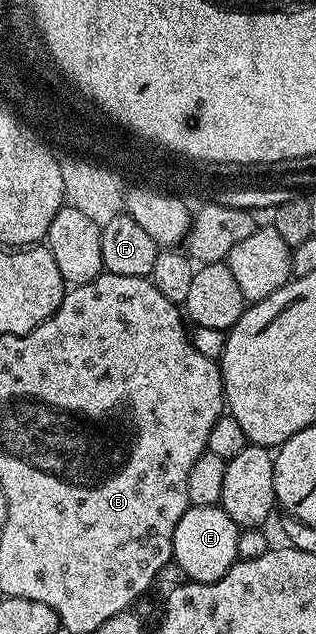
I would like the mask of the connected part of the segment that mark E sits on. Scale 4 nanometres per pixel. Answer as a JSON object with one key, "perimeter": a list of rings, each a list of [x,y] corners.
{"perimeter":[[[190,505],[179,517],[179,525],[175,525],[173,534],[173,558],[179,570],[185,574],[186,580],[195,583],[214,583],[222,579],[237,558],[237,536],[239,528],[231,517],[219,505],[216,507],[195,507]]]}

